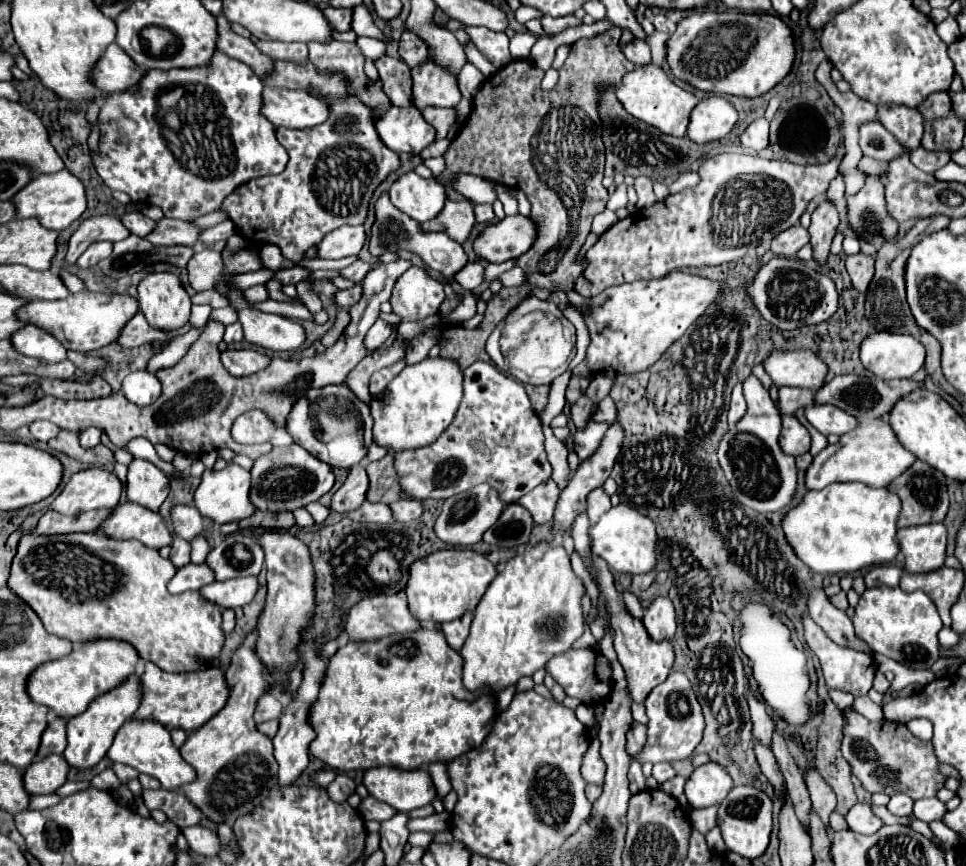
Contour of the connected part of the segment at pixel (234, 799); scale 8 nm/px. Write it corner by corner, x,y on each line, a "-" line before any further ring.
251,632
239,650
235,650
231,664
227,668
227,682
231,688
231,698
223,710
219,710
205,726
193,730
185,744
179,748
185,762
189,762
197,778
189,788
181,786
187,800
199,808
199,812
215,824
233,824
237,818
249,814
257,804
261,804
269,790
277,784
277,762
273,756
271,740
257,732
253,722
253,712
257,698
267,694
269,682
265,678
265,668
257,662
255,654
257,634

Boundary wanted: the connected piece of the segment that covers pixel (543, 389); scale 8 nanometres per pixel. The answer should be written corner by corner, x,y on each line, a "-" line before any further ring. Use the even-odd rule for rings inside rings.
525,386
531,406
537,414
543,412
543,408
547,406
547,398
549,398
549,386

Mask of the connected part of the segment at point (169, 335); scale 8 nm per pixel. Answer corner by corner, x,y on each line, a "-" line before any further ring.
137,312
137,314
129,320
129,324
123,328
123,332
121,332
121,336
119,336
117,342
119,342
123,348
135,348
135,346
153,344
153,342
163,344
163,342
169,342
169,340
173,340
173,338
177,338
177,336
189,332
189,328
191,328
191,324
187,322
183,330
171,330
171,332
153,330
153,326
149,326
149,324
145,322
145,316
143,316
141,312

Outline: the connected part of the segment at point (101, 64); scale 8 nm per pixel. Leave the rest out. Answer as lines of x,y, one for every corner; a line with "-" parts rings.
113,42
109,44
93,70
93,84
103,92
121,92
139,82
145,72

